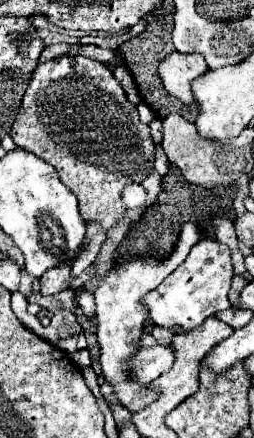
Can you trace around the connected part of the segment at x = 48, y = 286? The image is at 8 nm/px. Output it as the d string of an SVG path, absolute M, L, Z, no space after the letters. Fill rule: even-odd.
M64 264L64 266L58 266L58 268L50 268L46 270L46 274L42 274L40 278L40 286L42 286L42 296L50 296L50 294L56 294L60 290L67 288L80 289L93 277L93 267L90 266L84 272L81 273L78 278L72 278L71 265Z

